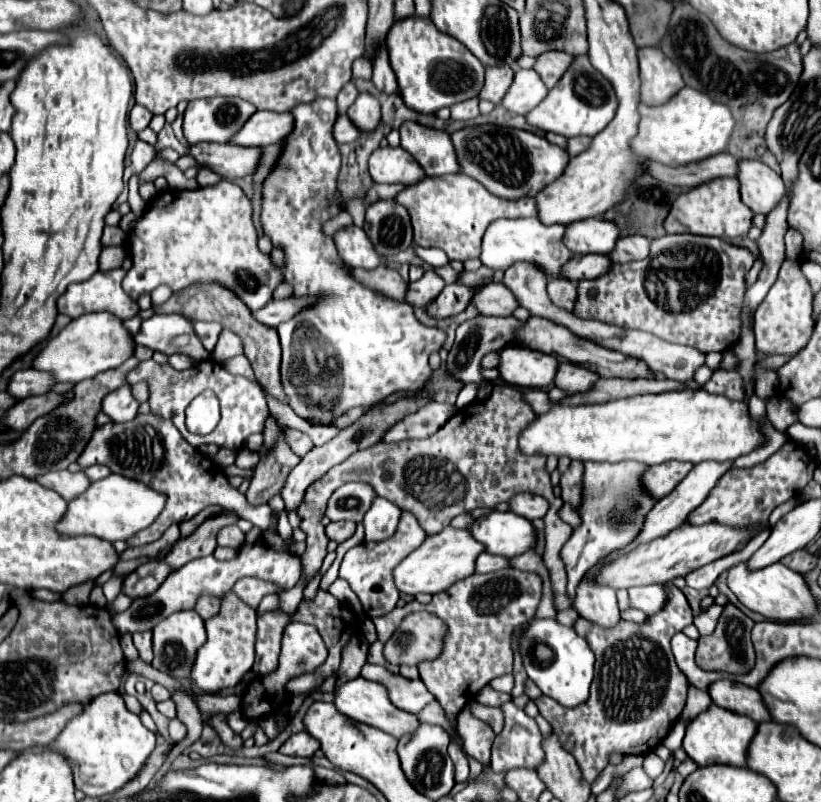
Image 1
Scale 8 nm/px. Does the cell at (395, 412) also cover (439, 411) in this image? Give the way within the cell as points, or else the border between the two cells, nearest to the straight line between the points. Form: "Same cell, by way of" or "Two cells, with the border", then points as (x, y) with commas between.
Two cells, with the border (382, 441), (384, 435), (399, 420), (409, 417), (409, 414), (418, 412), (433, 399)

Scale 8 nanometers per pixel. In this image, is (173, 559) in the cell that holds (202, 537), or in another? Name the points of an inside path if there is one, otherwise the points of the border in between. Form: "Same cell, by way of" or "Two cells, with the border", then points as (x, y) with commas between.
Same cell, by way of (184, 546)

